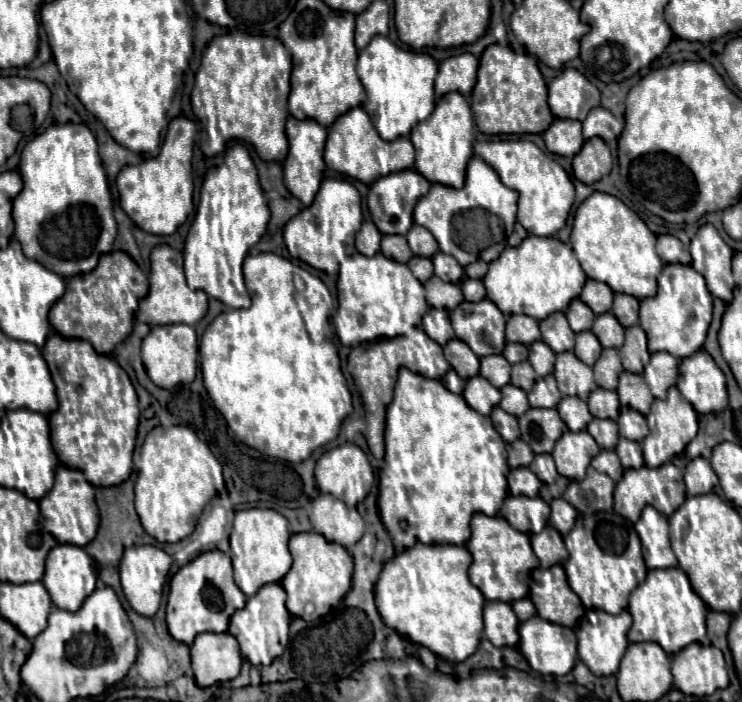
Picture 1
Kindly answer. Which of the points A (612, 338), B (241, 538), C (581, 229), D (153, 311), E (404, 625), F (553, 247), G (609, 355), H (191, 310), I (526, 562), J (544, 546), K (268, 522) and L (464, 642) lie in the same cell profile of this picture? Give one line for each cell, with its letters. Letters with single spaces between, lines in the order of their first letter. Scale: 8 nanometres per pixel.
A
B K
C
D H
E L
F
G
I
J

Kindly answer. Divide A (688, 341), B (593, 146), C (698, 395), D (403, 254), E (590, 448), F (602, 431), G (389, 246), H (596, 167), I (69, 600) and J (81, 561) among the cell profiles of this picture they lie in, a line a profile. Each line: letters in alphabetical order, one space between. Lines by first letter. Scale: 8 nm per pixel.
A
B H
C
D G
E
F
I J

